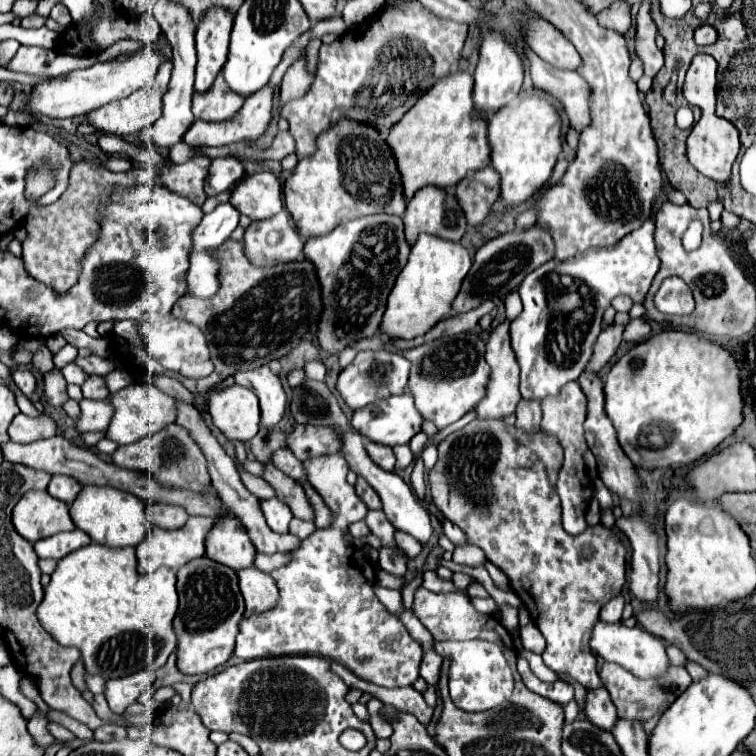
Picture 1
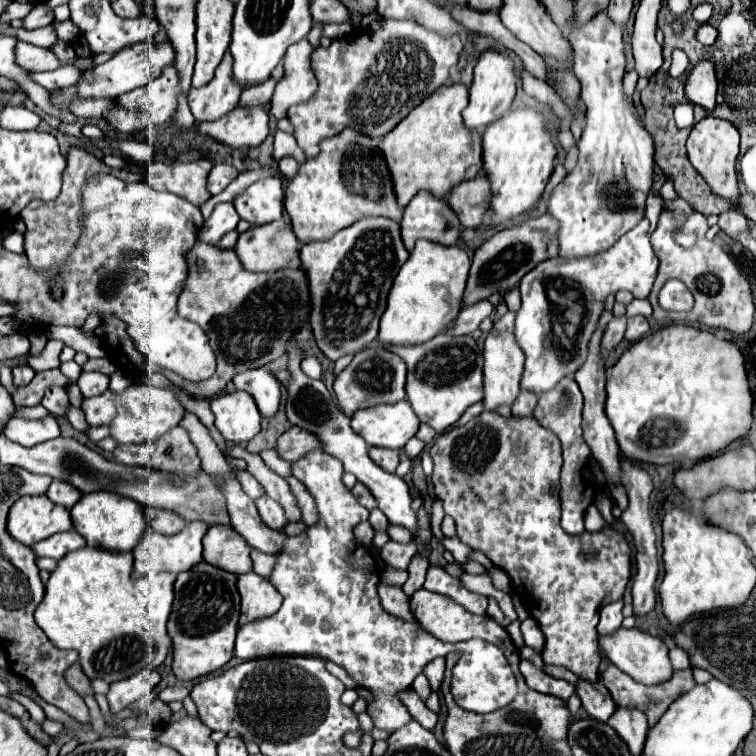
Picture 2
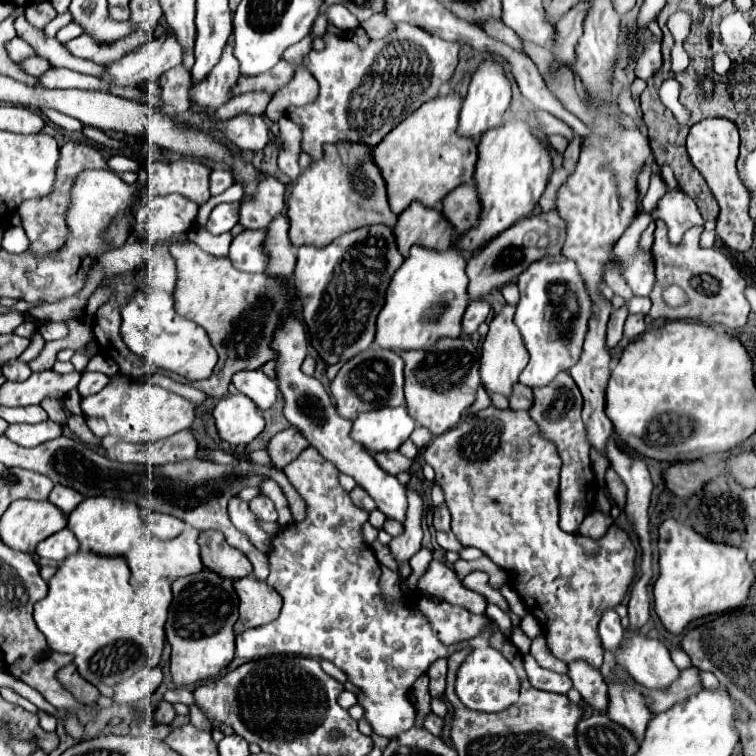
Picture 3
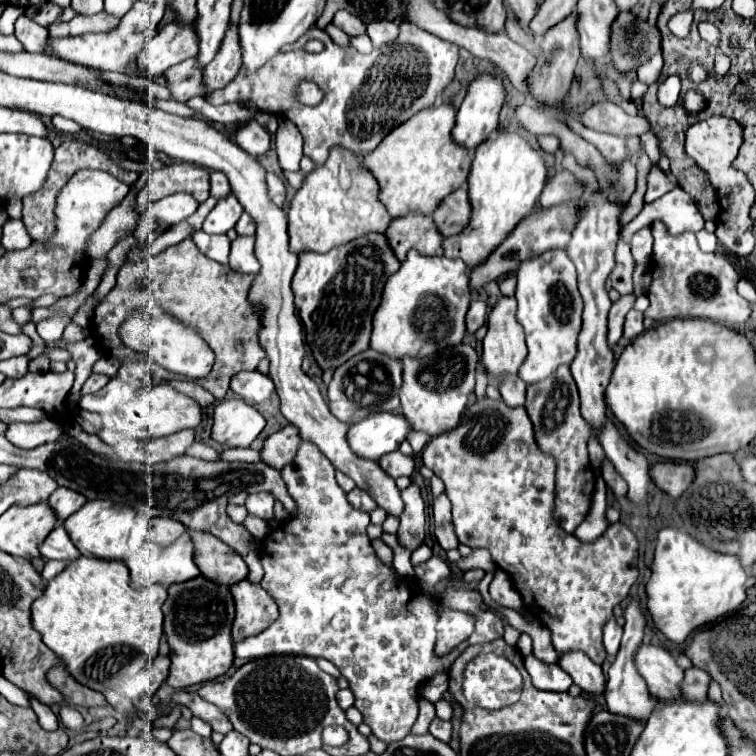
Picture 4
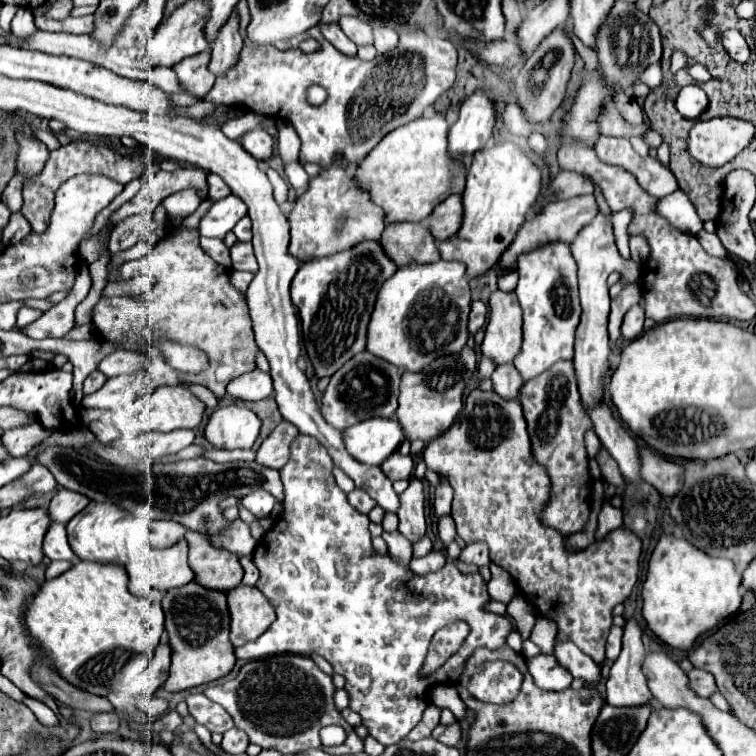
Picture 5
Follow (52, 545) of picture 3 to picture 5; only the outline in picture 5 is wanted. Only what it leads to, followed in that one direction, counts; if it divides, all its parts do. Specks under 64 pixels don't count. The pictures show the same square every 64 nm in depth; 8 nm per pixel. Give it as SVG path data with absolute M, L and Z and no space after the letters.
M54 522L48 528L46 538L44 538L44 554L50 560L70 560L70 562L76 562L78 560L78 556L74 554L74 550L68 544L64 524L56 524Z

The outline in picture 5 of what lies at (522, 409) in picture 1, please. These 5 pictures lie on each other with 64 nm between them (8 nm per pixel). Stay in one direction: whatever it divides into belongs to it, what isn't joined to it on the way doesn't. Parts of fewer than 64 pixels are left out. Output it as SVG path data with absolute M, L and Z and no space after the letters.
M510 364L496 368L494 374L492 374L492 382L494 382L494 392L500 394L506 400L518 400L520 388L524 386L522 376Z

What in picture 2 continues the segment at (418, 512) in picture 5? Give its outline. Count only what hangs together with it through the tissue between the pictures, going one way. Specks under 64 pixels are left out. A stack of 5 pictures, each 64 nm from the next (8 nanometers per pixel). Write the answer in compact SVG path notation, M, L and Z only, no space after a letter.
M386 542L380 548L380 558L386 566L390 568L398 568L398 570L406 570L412 556L416 554L416 544L398 544L398 542Z

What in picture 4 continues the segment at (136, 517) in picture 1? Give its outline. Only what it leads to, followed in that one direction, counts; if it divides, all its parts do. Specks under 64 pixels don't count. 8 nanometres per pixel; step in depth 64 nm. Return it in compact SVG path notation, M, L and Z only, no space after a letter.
M88 500L78 512L74 512L66 522L64 528L70 534L72 542L84 556L96 556L96 558L110 558L120 560L124 558L124 552L128 548L128 536L130 528L134 524L136 510L128 508L126 504L116 504L110 500Z

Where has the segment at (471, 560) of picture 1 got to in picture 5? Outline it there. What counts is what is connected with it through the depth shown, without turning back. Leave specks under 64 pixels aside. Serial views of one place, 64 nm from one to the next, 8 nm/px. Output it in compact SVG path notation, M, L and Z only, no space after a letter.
M450 516L440 518L438 520L438 536L444 542L444 546L448 546L450 542L456 540L456 530L454 530L454 520Z

